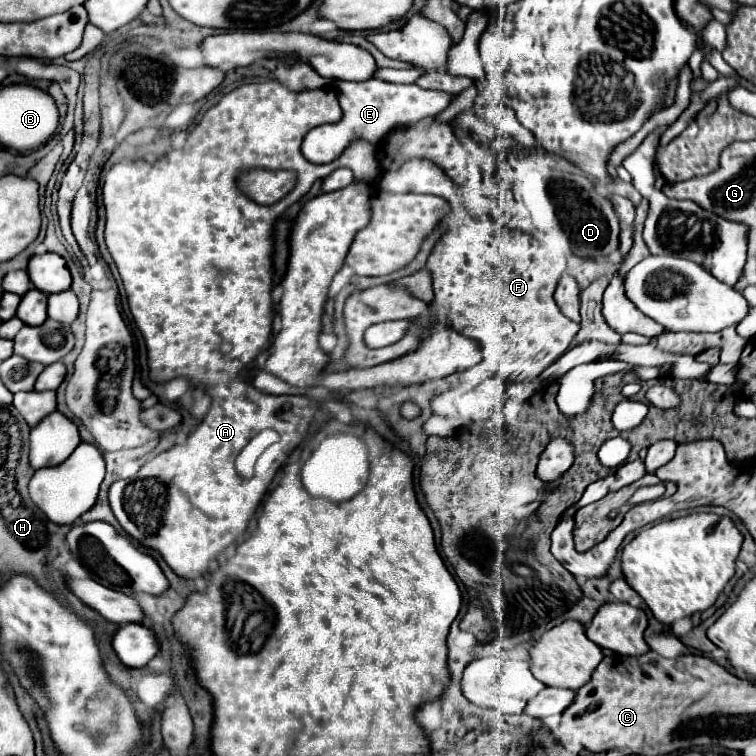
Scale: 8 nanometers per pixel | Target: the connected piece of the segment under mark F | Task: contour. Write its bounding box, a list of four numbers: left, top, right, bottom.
[343,219,578,381]

